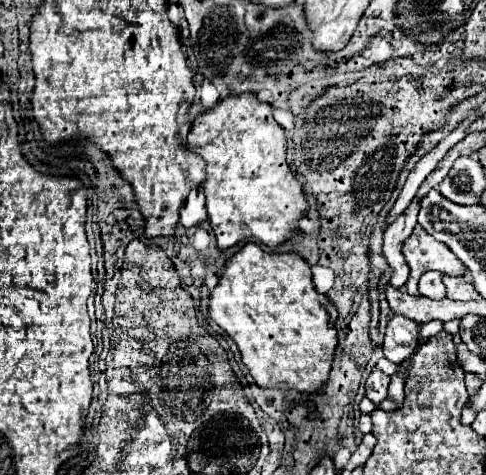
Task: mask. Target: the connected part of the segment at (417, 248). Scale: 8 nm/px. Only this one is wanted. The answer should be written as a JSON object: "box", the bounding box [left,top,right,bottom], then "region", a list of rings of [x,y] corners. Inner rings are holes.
{"box":[404,224,466,294],"region":[[[418,224],[412,236],[404,244],[404,256],[410,266],[410,278],[406,282],[408,294],[418,294],[418,278],[428,272],[436,270],[448,276],[464,276],[466,266],[450,252],[450,248],[434,238]]]}

